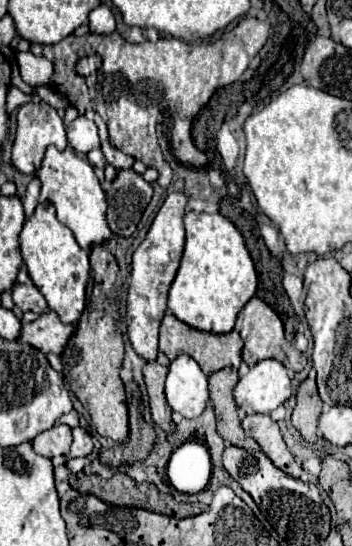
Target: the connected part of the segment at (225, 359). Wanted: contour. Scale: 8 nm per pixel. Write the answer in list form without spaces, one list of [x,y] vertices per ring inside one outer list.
[[[166,312],[160,325],[160,352],[166,354],[170,360],[174,360],[180,354],[188,354],[200,364],[202,372],[212,374],[212,372],[222,370],[226,366],[232,366],[232,368],[240,366],[240,362],[242,362],[242,338],[236,330],[232,330],[228,334],[212,334],[212,332],[196,330],[188,324],[180,322],[172,312]]]

